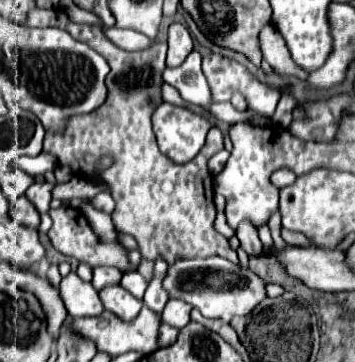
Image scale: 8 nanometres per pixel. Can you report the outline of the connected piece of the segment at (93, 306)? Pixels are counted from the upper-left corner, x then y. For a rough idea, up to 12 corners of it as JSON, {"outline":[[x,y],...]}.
{"outline":[[75,272],[61,280],[69,316],[105,312],[97,290]]}

